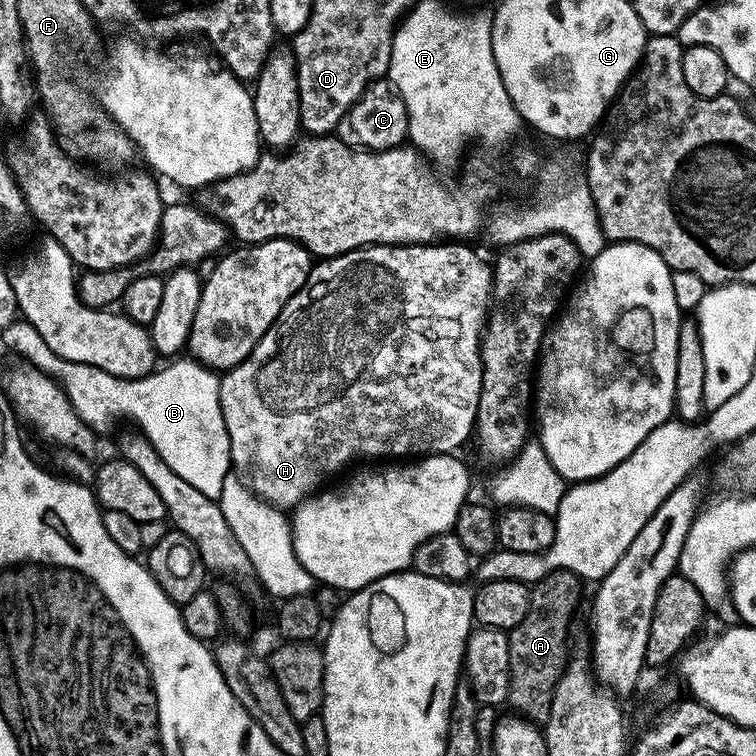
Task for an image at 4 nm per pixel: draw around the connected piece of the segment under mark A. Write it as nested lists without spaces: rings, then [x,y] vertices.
[[[558,570],[542,579],[530,590],[530,604],[518,626],[509,629],[510,686],[506,704],[513,713],[542,726],[549,720],[553,690],[567,663],[566,640],[570,618],[580,600],[579,577],[570,571]]]

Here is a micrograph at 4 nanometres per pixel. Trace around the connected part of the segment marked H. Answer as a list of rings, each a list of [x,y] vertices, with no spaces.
[[[433,242],[430,244],[372,244],[369,248],[356,248],[353,252],[347,252],[341,256],[330,256],[321,259],[308,273],[308,281],[292,295],[290,302],[284,304],[284,309],[278,314],[275,324],[262,334],[262,338],[254,346],[254,350],[241,364],[227,369],[220,376],[220,409],[222,418],[226,422],[226,430],[230,438],[230,454],[232,455],[232,468],[235,475],[241,477],[246,485],[257,498],[265,500],[268,504],[281,510],[295,509],[297,504],[307,500],[308,497],[316,495],[329,483],[327,476],[336,476],[351,460],[360,460],[363,456],[380,456],[376,458],[419,458],[433,454],[452,454],[464,443],[469,443],[476,427],[476,411],[478,410],[478,398],[482,390],[482,372],[480,370],[480,338],[486,328],[488,310],[492,298],[492,269],[489,261],[484,261],[478,253],[464,242]]]

